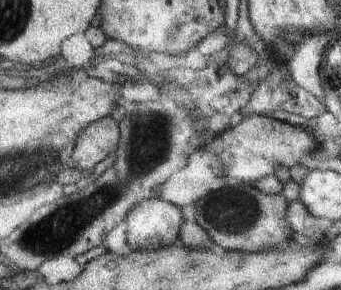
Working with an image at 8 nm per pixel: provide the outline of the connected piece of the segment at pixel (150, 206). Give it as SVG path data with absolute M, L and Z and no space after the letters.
M153 198L138 203L126 219L127 241L131 250L161 250L180 239L184 217L175 204Z

